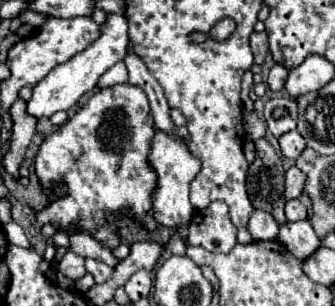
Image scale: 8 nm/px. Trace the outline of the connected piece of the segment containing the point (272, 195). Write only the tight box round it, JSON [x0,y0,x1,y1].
[248,138,286,224]

